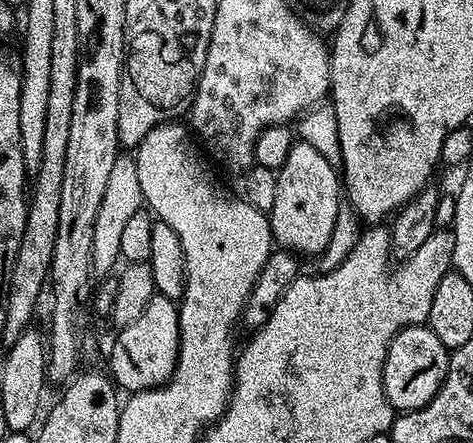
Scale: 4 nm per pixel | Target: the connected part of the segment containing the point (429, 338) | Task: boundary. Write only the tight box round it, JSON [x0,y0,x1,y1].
[383,324,449,412]

